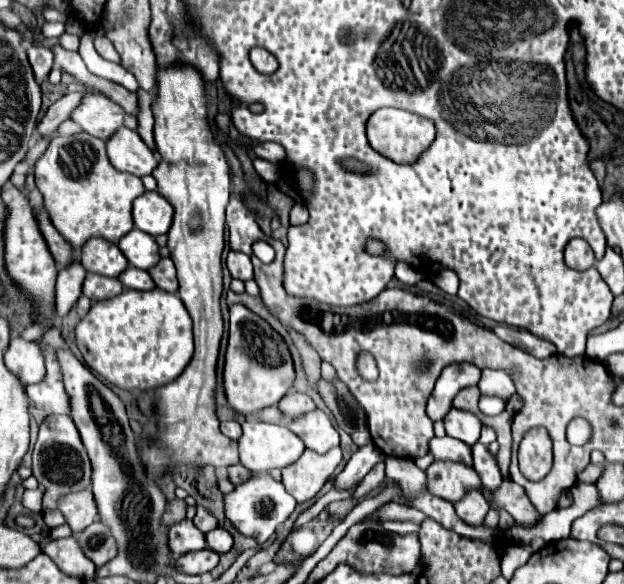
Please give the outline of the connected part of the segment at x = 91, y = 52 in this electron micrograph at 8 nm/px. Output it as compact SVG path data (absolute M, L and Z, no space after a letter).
M84 34L84 36L80 38L80 50L78 50L78 52L80 52L82 60L86 62L86 66L88 66L88 70L90 70L92 74L102 76L102 78L112 80L112 82L118 82L118 84L126 86L126 88L132 90L132 92L140 90L140 84L138 84L138 80L136 80L136 76L130 74L124 66L118 66L118 64L112 64L112 62L100 58L100 54L94 50L92 38L90 38L88 34Z

